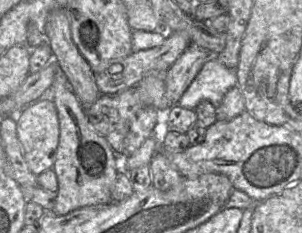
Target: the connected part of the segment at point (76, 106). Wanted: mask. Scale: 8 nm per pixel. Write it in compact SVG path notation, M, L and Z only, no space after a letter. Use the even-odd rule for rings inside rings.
M59 67L47 95L56 107L59 120L59 141L52 167L57 176L58 190L55 205L50 212L62 216L82 207L111 202L111 191L120 170L120 159L106 138L98 134L89 122L85 109Z

